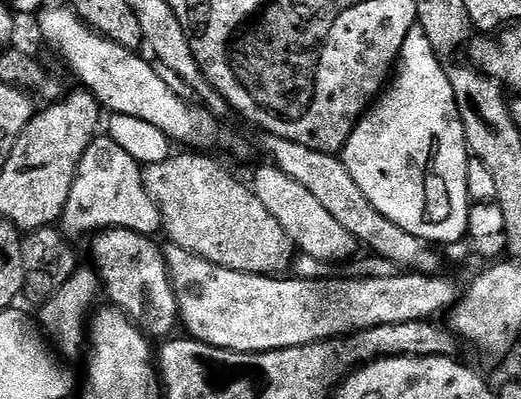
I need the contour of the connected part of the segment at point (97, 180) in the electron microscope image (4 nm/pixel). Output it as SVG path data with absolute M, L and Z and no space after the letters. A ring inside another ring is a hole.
M99 135L84 150L84 158L78 163L78 176L62 211L60 228L67 237L89 237L104 228L131 228L151 238L162 232L162 215L158 203L146 189L143 165L121 146L116 146L109 135Z

